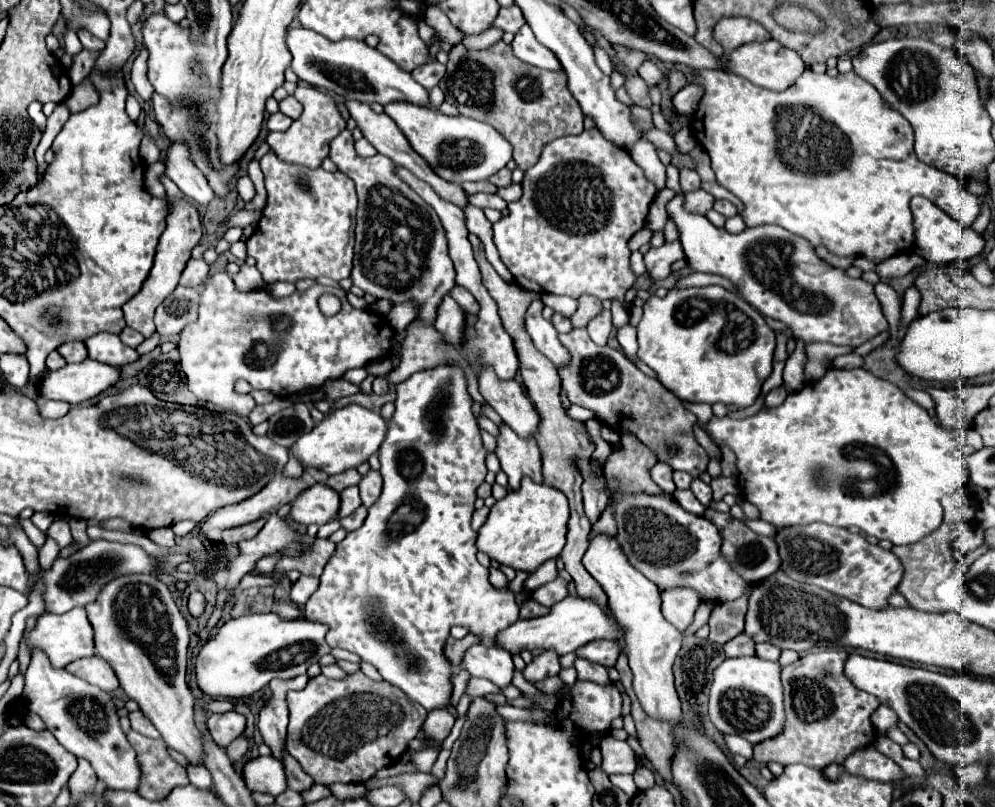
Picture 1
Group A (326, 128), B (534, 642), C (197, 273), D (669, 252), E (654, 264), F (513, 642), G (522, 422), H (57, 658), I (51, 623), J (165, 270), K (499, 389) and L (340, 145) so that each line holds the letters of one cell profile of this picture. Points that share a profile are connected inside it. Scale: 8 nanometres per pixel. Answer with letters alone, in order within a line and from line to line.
A
B F
C
D E
G K
H I
J
L

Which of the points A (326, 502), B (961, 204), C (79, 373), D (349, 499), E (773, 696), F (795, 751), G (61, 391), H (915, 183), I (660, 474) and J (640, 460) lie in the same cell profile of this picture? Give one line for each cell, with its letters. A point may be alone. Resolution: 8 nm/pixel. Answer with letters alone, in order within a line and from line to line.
A
B H
C G
D
E
F
I
J

